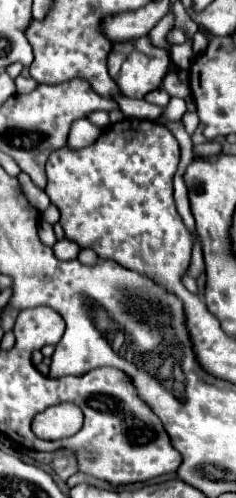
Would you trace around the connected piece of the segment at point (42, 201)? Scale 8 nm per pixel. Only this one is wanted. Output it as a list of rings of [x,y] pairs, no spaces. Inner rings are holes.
[[[20,173],[20,175],[18,175],[18,181],[20,181],[20,185],[22,185],[22,191],[24,191],[26,199],[28,199],[38,211],[44,211],[44,209],[50,205],[50,199],[46,197],[46,193],[44,193],[42,189],[38,189],[26,173]]]

